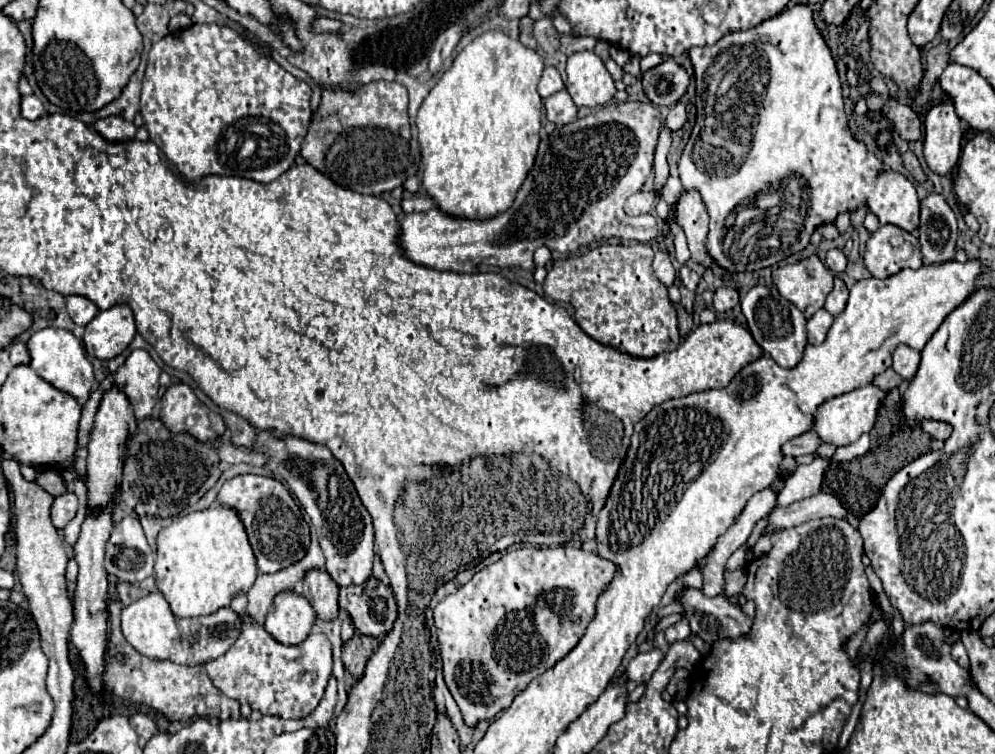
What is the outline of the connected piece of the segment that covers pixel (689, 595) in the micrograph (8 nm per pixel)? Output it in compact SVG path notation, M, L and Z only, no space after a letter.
M681 589L677 595L689 627L705 643L721 637L739 637L751 629L751 619L725 597L707 597L701 589Z

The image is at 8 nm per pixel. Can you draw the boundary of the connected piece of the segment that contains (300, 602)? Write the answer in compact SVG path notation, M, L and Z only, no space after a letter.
M281 593L273 601L273 609L265 621L265 631L283 645L299 645L311 633L315 611L301 595Z

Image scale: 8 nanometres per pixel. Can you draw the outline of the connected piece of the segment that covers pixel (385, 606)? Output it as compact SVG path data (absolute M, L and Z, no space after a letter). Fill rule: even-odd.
M371 577L363 585L339 589L339 607L347 611L361 635L383 639L397 619L397 605L389 587Z

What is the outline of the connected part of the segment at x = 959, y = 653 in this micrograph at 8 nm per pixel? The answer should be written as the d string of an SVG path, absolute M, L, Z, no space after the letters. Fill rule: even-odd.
M955 643L955 645L953 645L953 649L951 649L951 657L953 657L961 667L969 669L969 657L967 657L967 651L965 651L965 647L963 647L961 643Z

